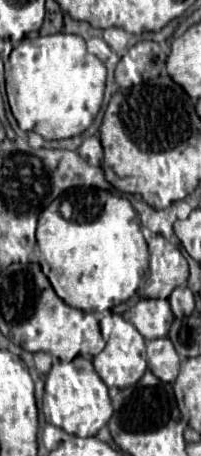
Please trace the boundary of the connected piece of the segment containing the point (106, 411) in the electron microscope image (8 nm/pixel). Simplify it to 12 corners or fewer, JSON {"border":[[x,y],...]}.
{"border":[[89,359],[53,361],[47,423],[93,437],[113,407]]}

